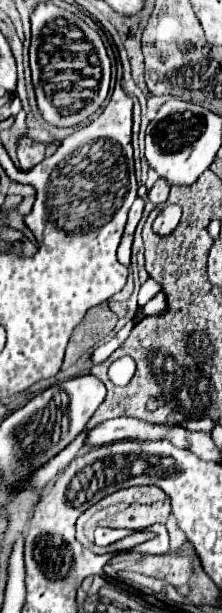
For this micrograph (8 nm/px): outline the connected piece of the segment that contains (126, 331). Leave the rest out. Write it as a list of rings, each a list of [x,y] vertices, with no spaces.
[[[130,321],[130,323],[126,323],[112,339],[108,339],[104,345],[100,345],[100,347],[96,347],[94,349],[94,353],[92,353],[92,359],[94,359],[94,363],[100,363],[100,361],[104,361],[104,359],[108,359],[124,341],[126,341],[126,337],[130,335],[130,331],[132,331],[132,325],[134,325],[134,321]]]

